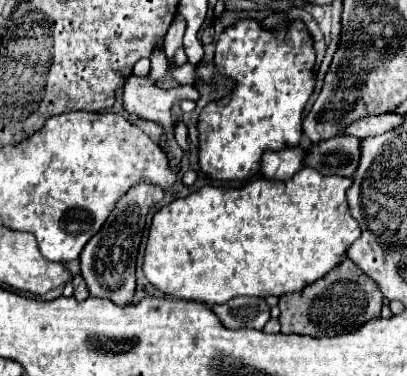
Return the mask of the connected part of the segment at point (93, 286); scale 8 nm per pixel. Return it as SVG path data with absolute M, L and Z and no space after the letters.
M139 180L115 204L109 218L105 220L105 226L101 226L101 230L83 248L81 258L79 258L81 276L85 278L91 296L109 298L111 302L119 306L131 304L131 298L135 292L135 260L137 260L137 248L141 242L141 234L145 228L145 218L147 218L149 208L161 202L163 196L165 196L165 190L151 184L149 180Z

